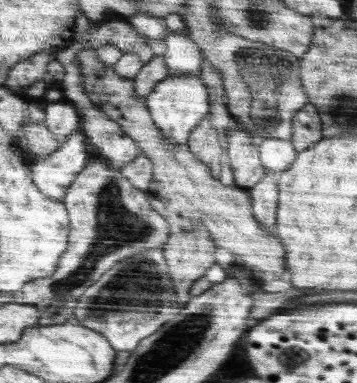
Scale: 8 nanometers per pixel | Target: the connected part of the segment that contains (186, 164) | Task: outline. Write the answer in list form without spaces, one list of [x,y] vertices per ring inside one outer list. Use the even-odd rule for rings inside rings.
[[[83,50],[78,54],[77,66],[83,74],[81,82],[93,107],[122,126],[138,143],[138,148],[154,163],[154,180],[145,191],[155,212],[159,212],[170,223],[171,233],[205,226],[219,253],[229,251],[233,254],[233,264],[261,273],[275,272],[275,276],[285,274],[283,246],[277,238],[259,230],[248,190],[222,184],[213,176],[206,163],[191,154],[186,144],[169,144],[169,140],[165,140],[161,136],[161,130],[155,126],[154,119],[147,111],[146,102],[137,100],[133,79],[115,74],[114,65],[105,66],[103,62],[99,62],[93,50]]]

